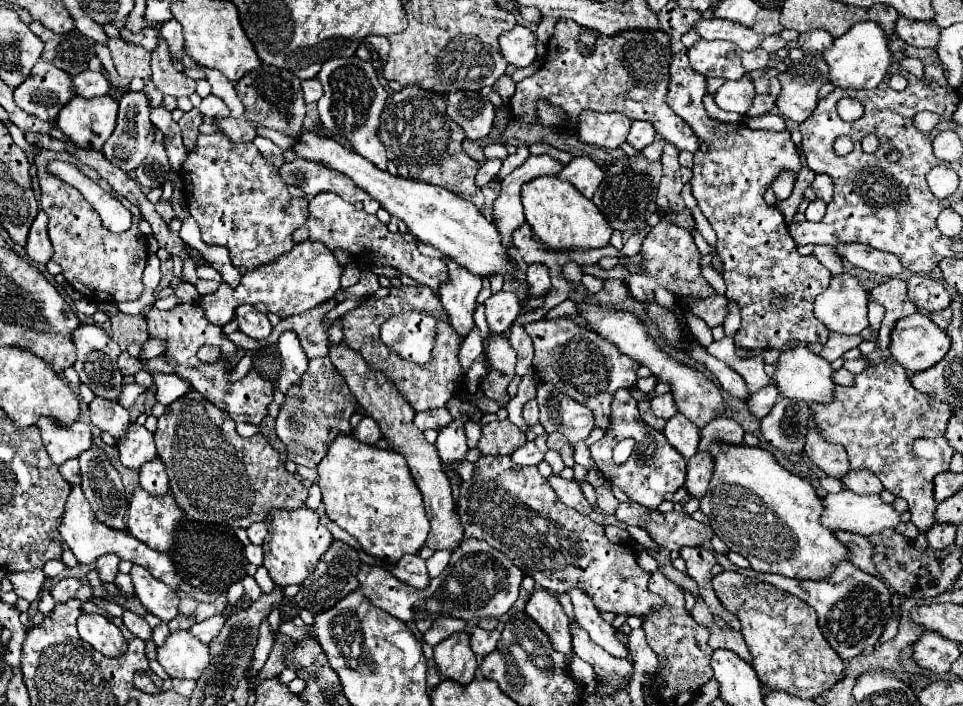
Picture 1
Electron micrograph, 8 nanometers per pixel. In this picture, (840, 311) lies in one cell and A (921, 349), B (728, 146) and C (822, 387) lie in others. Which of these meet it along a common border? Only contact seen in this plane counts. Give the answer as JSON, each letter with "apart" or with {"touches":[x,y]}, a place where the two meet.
{"A":"apart","B":{"touches":[814,303]},"C":"apart"}

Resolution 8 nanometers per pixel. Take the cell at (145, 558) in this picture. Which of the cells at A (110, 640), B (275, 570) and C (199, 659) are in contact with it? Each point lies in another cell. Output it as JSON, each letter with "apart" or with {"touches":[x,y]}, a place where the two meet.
{"A":"apart","B":"apart","C":"apart"}

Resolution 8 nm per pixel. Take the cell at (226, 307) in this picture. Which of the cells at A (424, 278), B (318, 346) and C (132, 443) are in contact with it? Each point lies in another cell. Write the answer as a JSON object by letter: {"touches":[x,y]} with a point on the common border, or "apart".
{"A":{"touches":[322,244]},"B":{"touches":[306,311]},"C":"apart"}

